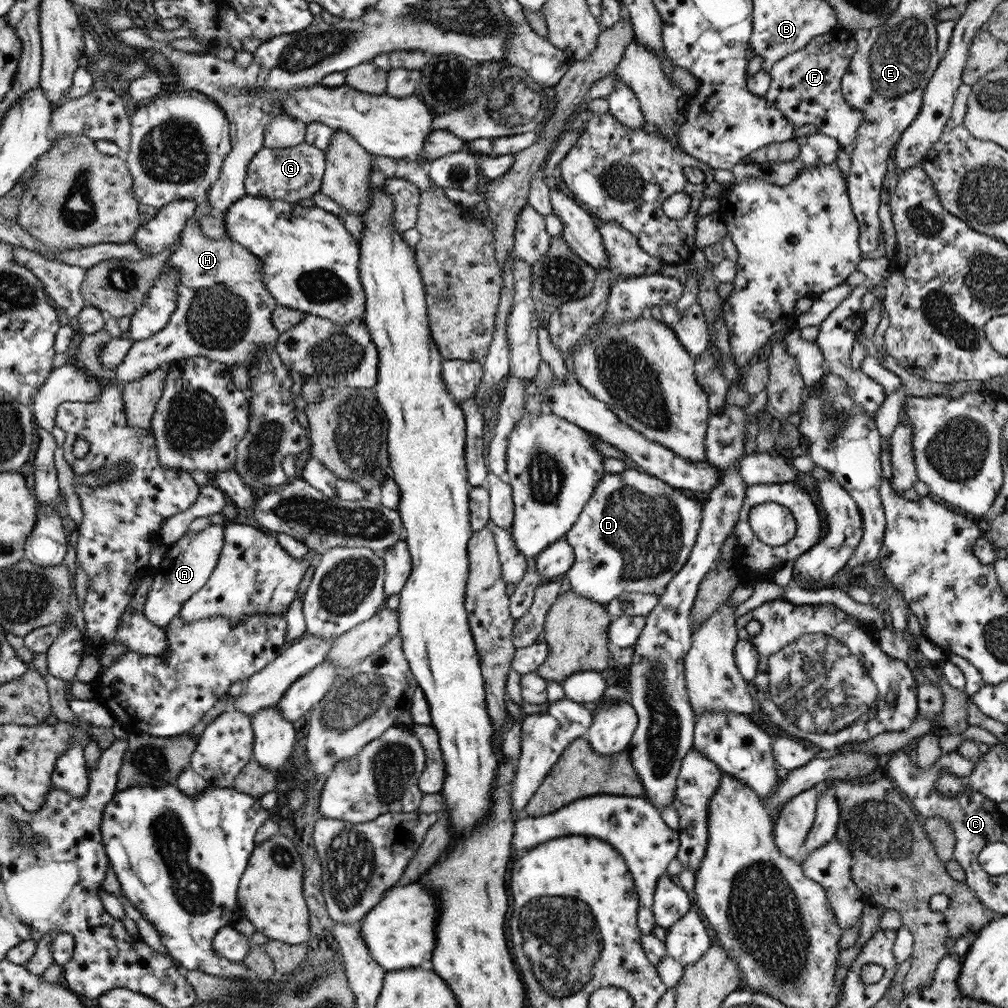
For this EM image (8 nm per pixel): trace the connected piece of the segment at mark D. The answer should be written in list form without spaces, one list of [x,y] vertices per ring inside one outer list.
[[[634,466],[620,474],[604,474],[597,485],[575,525],[564,538],[575,554],[574,565],[566,576],[571,591],[606,605],[625,592],[662,596],[667,584],[688,561],[698,538],[703,506],[662,480],[638,472]]]

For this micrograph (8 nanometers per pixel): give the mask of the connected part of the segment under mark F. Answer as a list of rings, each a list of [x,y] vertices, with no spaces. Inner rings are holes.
[[[835,28],[818,36],[800,50],[783,56],[774,63],[770,88],[765,96],[767,104],[777,108],[796,128],[804,124],[813,124],[815,130],[835,138],[848,149],[858,136],[858,129],[865,116],[862,111],[851,107],[843,98],[841,79],[848,68],[851,57],[855,55],[857,42],[852,32]]]

